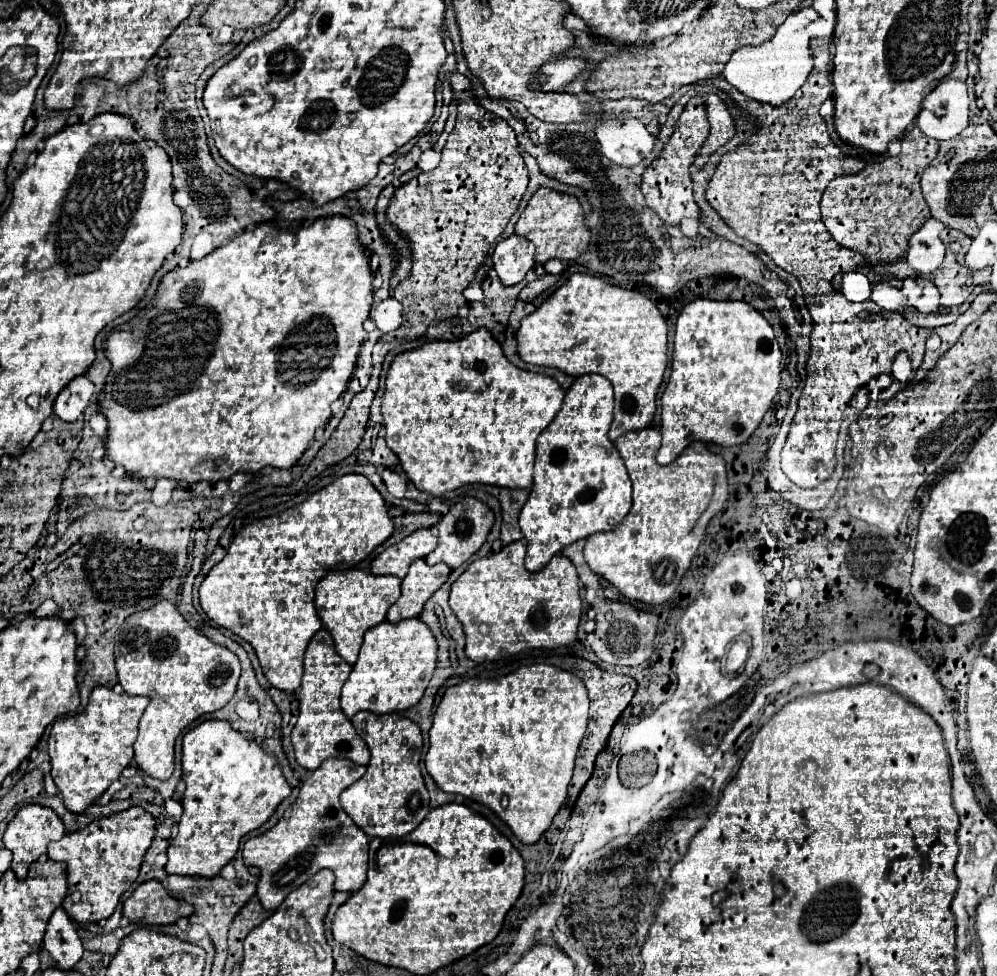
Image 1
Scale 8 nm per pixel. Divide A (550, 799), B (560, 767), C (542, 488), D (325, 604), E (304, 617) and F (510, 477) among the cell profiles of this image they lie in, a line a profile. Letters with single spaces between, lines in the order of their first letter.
A B
C
D
E
F

